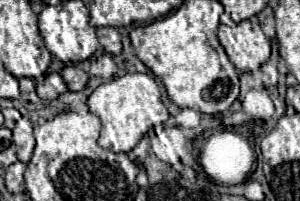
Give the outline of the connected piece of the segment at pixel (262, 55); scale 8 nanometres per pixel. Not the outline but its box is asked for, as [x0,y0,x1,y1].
[218,19,271,71]

